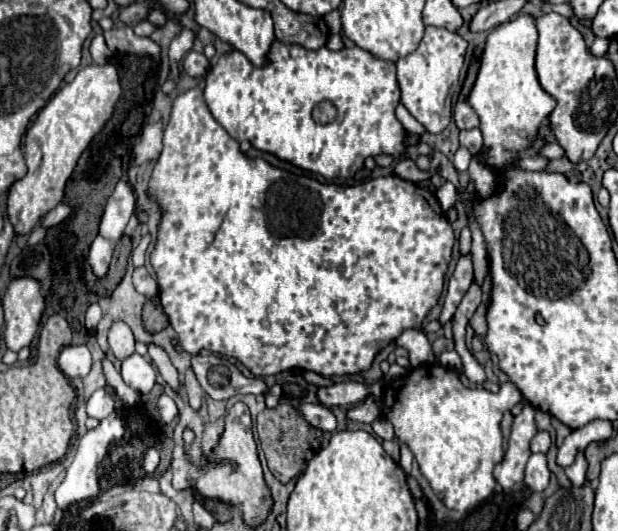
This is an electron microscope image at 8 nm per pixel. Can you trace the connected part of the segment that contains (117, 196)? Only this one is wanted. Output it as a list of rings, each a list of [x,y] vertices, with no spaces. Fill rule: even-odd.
[[[123,184],[125,188],[115,188],[113,194],[107,200],[101,224],[99,224],[99,234],[109,238],[111,242],[117,242],[135,212],[135,194],[129,184]]]

